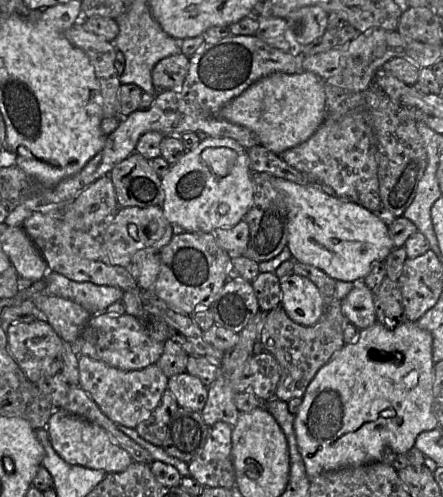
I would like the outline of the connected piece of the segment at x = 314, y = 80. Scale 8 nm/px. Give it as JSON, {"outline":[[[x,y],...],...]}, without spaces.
{"outline":[[[276,72],[265,76],[221,109],[221,117],[254,132],[260,144],[278,154],[307,141],[324,123],[325,82],[317,75]]]}

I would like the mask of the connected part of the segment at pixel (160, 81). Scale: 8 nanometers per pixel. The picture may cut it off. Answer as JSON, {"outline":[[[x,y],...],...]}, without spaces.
{"outline":[[[174,54],[160,60],[152,70],[152,82],[157,93],[179,90],[187,76],[190,58]]]}

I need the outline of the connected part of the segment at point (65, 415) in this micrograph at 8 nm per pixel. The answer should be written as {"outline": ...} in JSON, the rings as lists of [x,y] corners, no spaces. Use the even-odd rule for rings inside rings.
{"outline":[[[55,409],[47,423],[46,429],[55,451],[62,459],[72,465],[103,469],[109,473],[124,471],[134,462],[130,454],[116,444],[106,430],[64,409]]]}

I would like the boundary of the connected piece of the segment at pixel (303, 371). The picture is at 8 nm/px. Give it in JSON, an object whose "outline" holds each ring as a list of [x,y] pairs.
{"outline":[[[281,306],[267,312],[259,341],[265,351],[276,358],[280,367],[280,380],[274,398],[285,402],[302,398],[319,369],[346,345],[343,330],[342,324],[324,317],[313,326],[298,324]]]}

